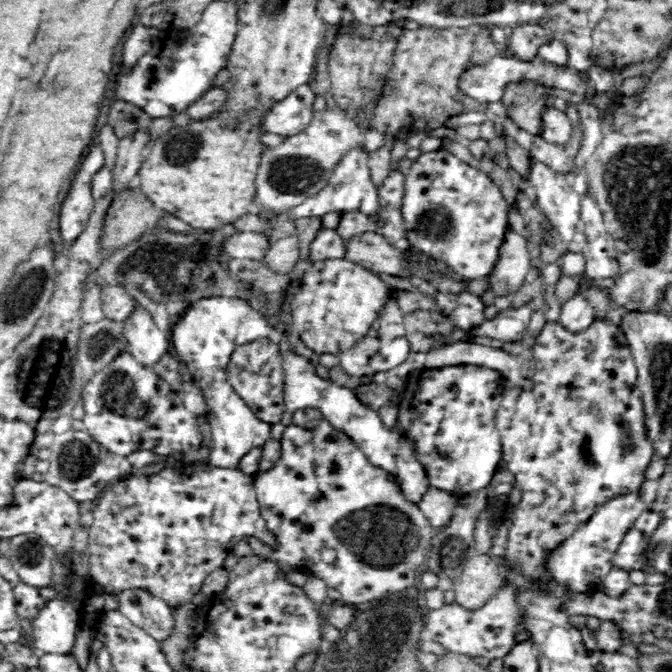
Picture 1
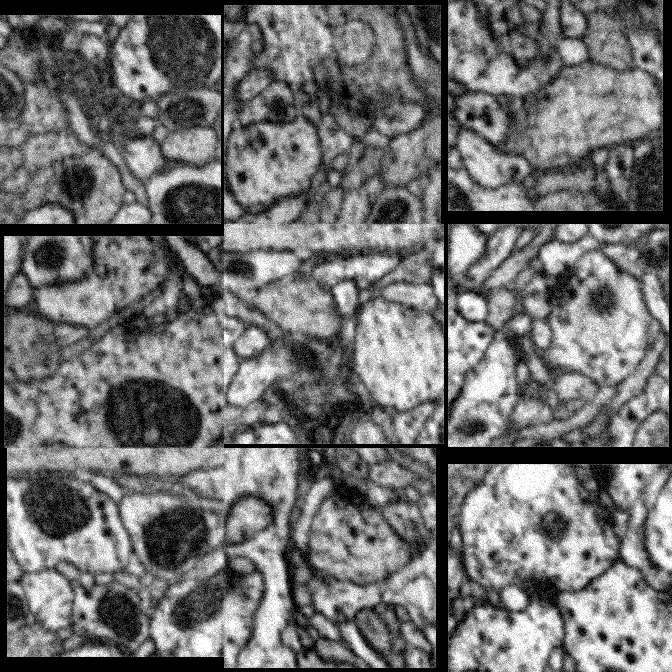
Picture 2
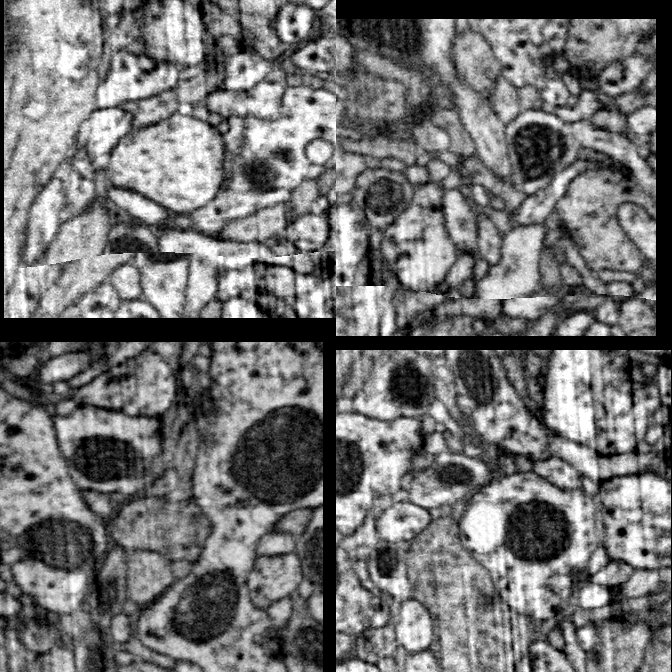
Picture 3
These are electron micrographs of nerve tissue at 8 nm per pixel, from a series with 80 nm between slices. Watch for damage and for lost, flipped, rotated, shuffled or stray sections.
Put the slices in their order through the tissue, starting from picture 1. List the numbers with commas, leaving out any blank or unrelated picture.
1, 2, 3

